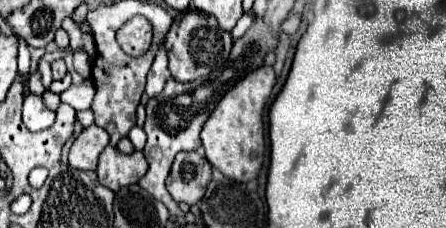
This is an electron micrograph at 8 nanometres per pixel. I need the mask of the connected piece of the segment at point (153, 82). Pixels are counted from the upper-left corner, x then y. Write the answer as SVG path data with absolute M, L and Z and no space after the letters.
M164 45L160 47L160 51L156 53L156 59L152 63L152 69L148 73L148 83L146 83L146 93L150 97L158 97L158 93L162 93L166 81L170 79L168 73L168 57L166 57L166 49Z

